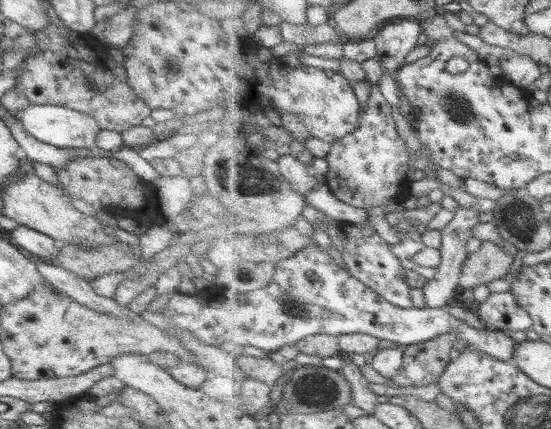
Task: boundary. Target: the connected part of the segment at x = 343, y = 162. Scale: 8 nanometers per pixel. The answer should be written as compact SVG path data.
M378 84L371 85L368 104L361 108L360 128L332 143L326 161L329 165L326 178L331 192L354 207L385 206L390 202L402 202L411 195L410 177L406 177L410 153L398 135L398 117L392 117L392 107Z

